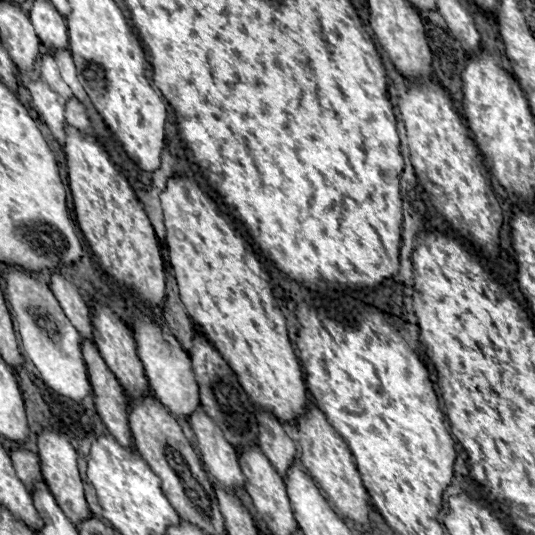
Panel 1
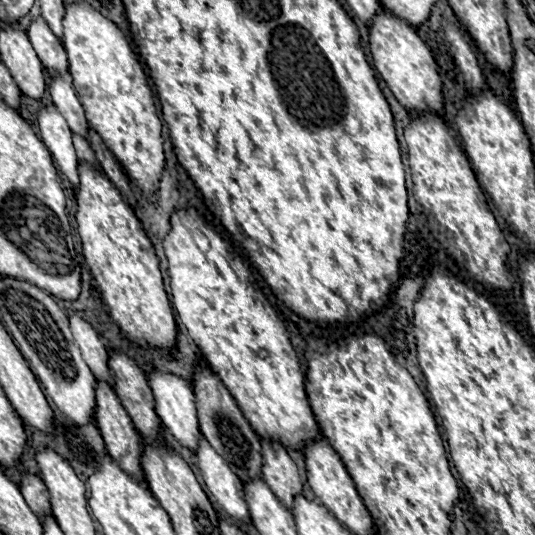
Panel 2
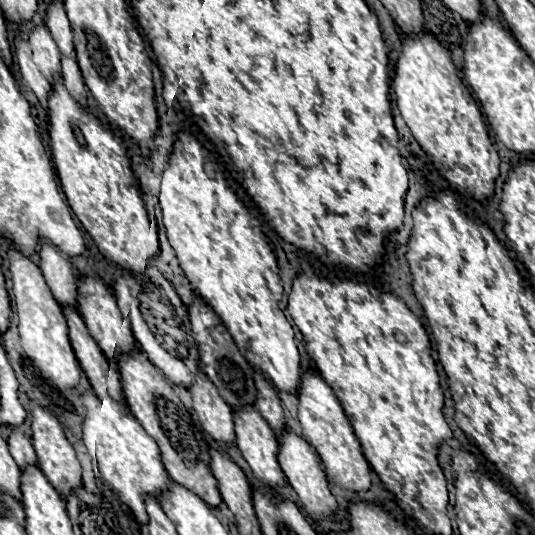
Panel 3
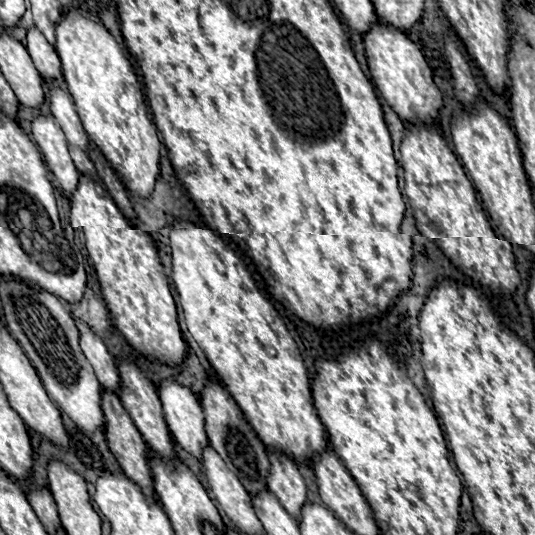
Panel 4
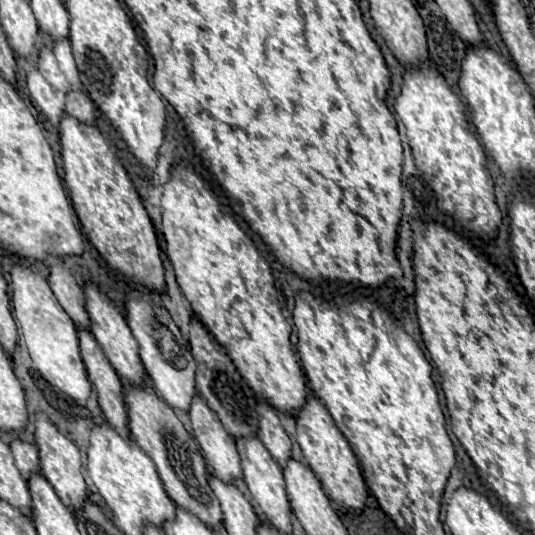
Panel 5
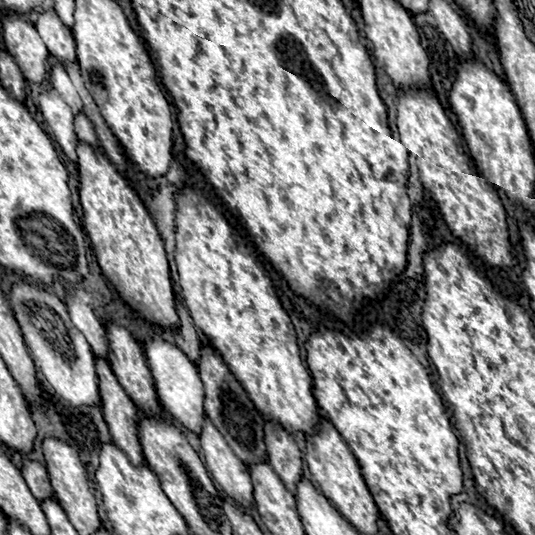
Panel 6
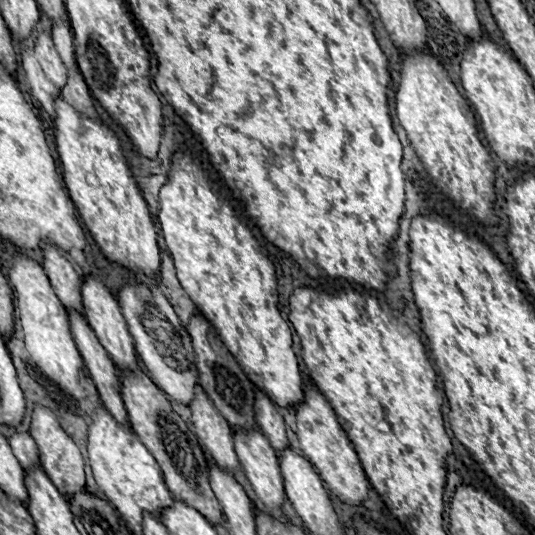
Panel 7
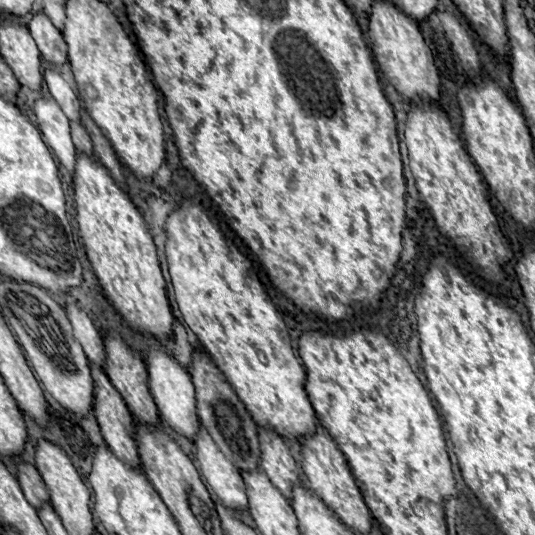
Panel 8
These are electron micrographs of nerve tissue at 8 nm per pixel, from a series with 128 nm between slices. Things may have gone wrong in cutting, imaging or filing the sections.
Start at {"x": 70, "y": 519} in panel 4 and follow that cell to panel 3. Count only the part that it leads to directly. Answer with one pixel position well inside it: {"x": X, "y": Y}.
{"x": 57, "y": 458}

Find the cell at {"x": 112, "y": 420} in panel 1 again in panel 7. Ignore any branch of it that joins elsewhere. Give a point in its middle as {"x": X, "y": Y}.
{"x": 101, "y": 369}

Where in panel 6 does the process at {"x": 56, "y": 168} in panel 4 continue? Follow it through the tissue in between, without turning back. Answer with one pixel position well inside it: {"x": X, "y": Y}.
{"x": 61, "y": 117}

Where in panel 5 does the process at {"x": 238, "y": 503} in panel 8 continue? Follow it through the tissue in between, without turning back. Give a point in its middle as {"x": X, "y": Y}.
{"x": 216, "y": 444}

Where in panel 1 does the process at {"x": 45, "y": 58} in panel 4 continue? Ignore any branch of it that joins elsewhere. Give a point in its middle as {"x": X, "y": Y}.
{"x": 52, "y": 28}

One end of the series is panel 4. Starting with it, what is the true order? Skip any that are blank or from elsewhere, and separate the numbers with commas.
4, 2, 8, 6, 1, 5, 7, 3

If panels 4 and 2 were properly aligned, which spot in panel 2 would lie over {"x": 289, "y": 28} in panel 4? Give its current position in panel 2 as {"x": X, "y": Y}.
{"x": 295, "y": 28}

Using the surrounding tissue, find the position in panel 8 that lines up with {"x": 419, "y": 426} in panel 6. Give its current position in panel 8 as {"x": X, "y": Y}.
{"x": 411, "y": 422}

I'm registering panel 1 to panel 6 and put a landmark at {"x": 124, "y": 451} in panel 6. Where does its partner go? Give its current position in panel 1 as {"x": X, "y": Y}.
{"x": 116, "y": 447}

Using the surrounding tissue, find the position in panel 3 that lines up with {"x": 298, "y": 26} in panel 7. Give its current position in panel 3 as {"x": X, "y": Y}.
{"x": 299, "y": 18}

